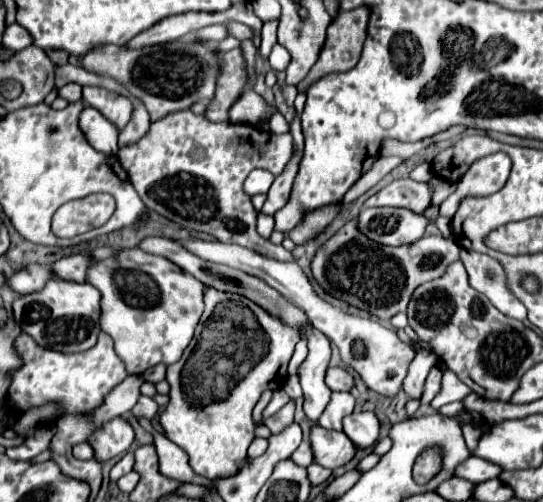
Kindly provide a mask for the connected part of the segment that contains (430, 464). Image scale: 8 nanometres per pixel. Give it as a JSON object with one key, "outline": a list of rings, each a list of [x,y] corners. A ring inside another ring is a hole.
{"outline":[[[428,447],[428,451],[422,451],[422,455],[414,463],[414,481],[424,485],[434,475],[440,473],[442,467],[442,451],[440,447]]]}

